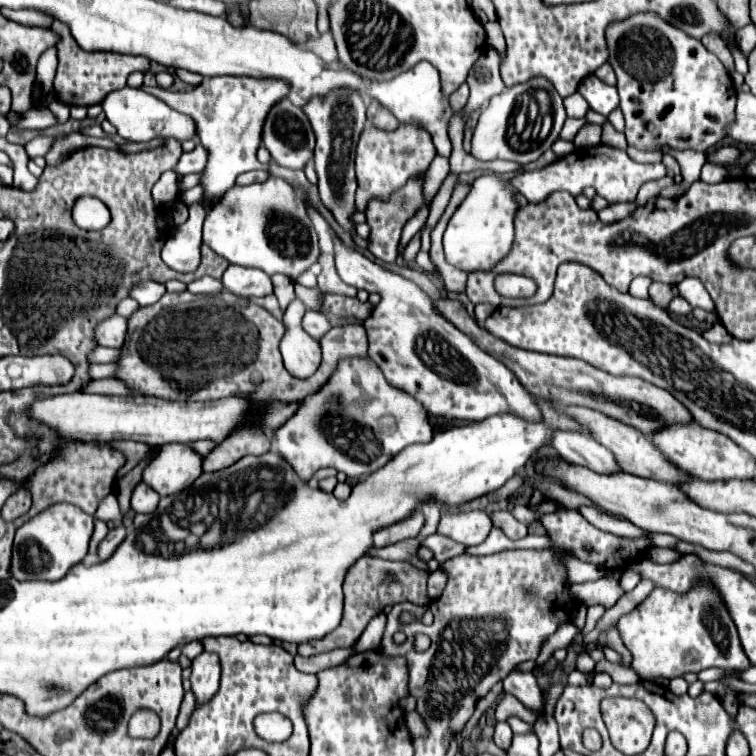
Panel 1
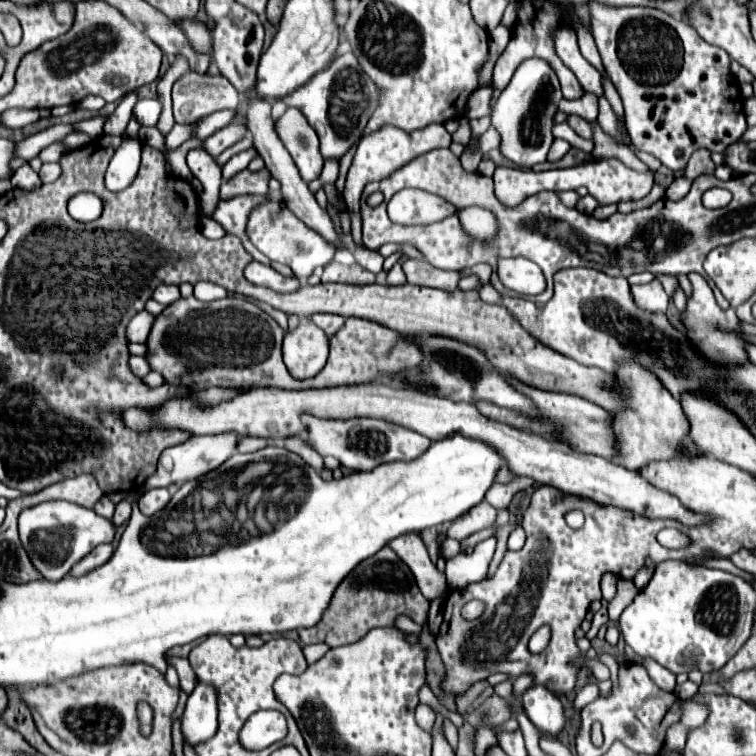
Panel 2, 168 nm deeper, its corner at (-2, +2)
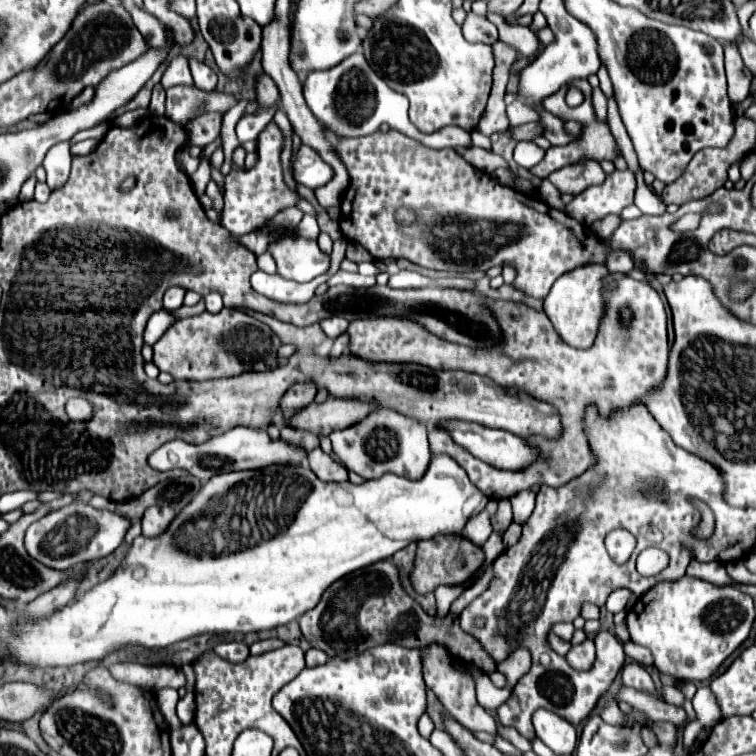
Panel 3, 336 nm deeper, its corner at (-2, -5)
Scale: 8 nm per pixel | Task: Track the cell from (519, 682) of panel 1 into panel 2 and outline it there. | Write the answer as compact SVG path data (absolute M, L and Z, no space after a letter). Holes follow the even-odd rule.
M532 685L522 695L522 705L528 715L528 719L538 727L540 733L548 735L560 735L566 727L566 715L560 699L546 691L546 687Z

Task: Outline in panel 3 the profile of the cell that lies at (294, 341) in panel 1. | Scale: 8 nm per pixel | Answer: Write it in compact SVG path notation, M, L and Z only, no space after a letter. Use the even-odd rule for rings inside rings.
M306 380L306 382L296 382L294 386L290 386L290 390L286 390L286 394L280 400L280 408L290 414L294 410L298 410L298 406L306 406L316 398L316 384Z

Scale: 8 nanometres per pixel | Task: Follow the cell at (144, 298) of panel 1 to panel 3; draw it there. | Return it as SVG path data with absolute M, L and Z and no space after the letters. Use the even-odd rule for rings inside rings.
M170 288L170 290L166 290L166 294L164 294L164 308L166 310L180 308L182 300L184 300L184 294L186 294L186 290L182 290L182 288Z

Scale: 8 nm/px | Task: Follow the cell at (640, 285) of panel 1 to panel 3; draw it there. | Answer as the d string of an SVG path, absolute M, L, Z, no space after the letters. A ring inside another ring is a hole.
M608 250L605 265L612 273L627 274L631 269L634 268L629 254L622 252L622 250Z

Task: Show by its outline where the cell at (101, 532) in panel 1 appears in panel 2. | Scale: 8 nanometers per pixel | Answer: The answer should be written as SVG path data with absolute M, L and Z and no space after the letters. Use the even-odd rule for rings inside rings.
M104 495L102 499L98 499L98 503L94 505L94 511L98 513L98 515L102 515L102 517L112 517L112 513L114 513L114 503Z

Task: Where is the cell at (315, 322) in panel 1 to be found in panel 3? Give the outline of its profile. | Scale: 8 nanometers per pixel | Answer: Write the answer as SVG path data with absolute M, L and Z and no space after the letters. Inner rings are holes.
M332 316L332 318L322 320L320 326L322 326L322 330L324 330L324 334L326 334L328 338L338 338L340 334L346 332L348 320L346 320L346 318L340 318L340 316Z

